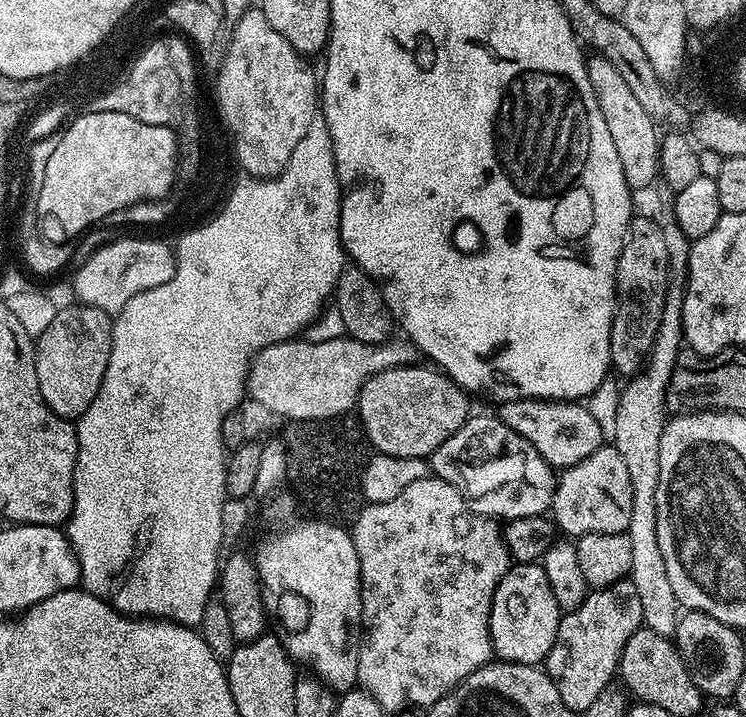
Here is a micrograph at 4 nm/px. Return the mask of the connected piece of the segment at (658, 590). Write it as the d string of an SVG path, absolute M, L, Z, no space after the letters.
M675 222L663 225L664 237L666 238L666 254L668 255L668 270L671 283L668 285L668 297L662 310L662 322L658 326L658 334L651 352L646 357L646 363L635 376L631 377L621 387L620 401L618 402L618 423L614 426L614 447L618 454L622 454L622 462L626 462L626 470L630 474L630 490L632 491L632 506L630 508L630 526L626 535L630 538L630 558L632 570L630 578L634 582L634 590L642 598L642 614L644 624L658 634L669 638L675 637L676 622L678 619L678 605L674 590L670 587L670 577L666 575L666 562L662 562L662 546L658 546L658 450L660 439L664 433L666 415L669 411L666 402L668 383L672 377L672 371L676 369L676 359L682 351L684 331L682 330L682 302L684 301L684 283L688 275L688 249L690 242L682 234L682 230Z

